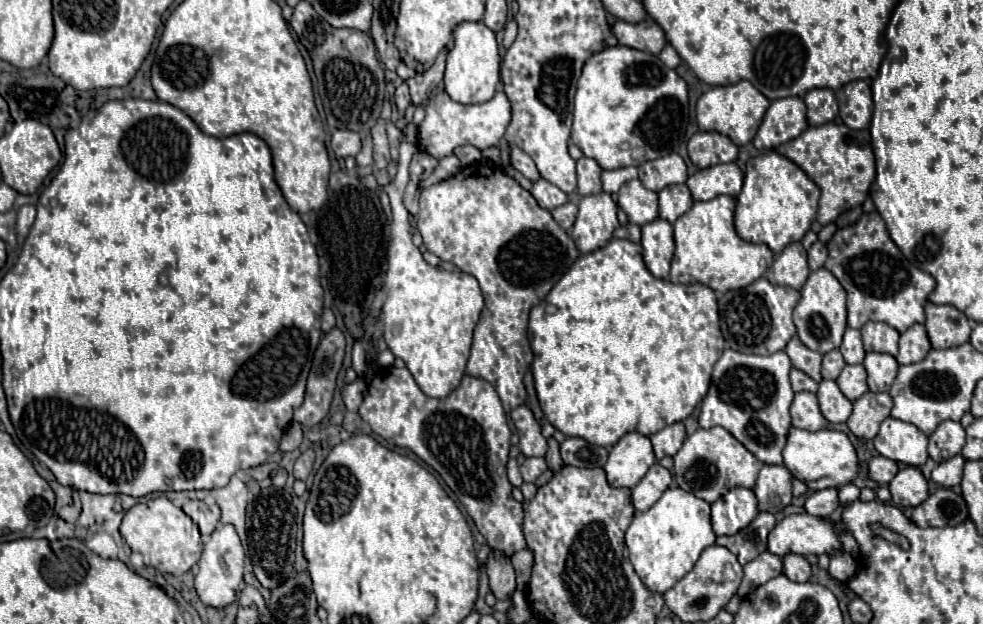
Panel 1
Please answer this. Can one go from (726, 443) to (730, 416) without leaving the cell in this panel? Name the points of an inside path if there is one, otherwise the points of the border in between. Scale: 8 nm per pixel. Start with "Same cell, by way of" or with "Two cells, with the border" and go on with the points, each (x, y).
Two cells, with the border (700, 427), (708, 429), (714, 426), (722, 426), (722, 428), (728, 430), (738, 442), (741, 442), (754, 454), (763, 465)

